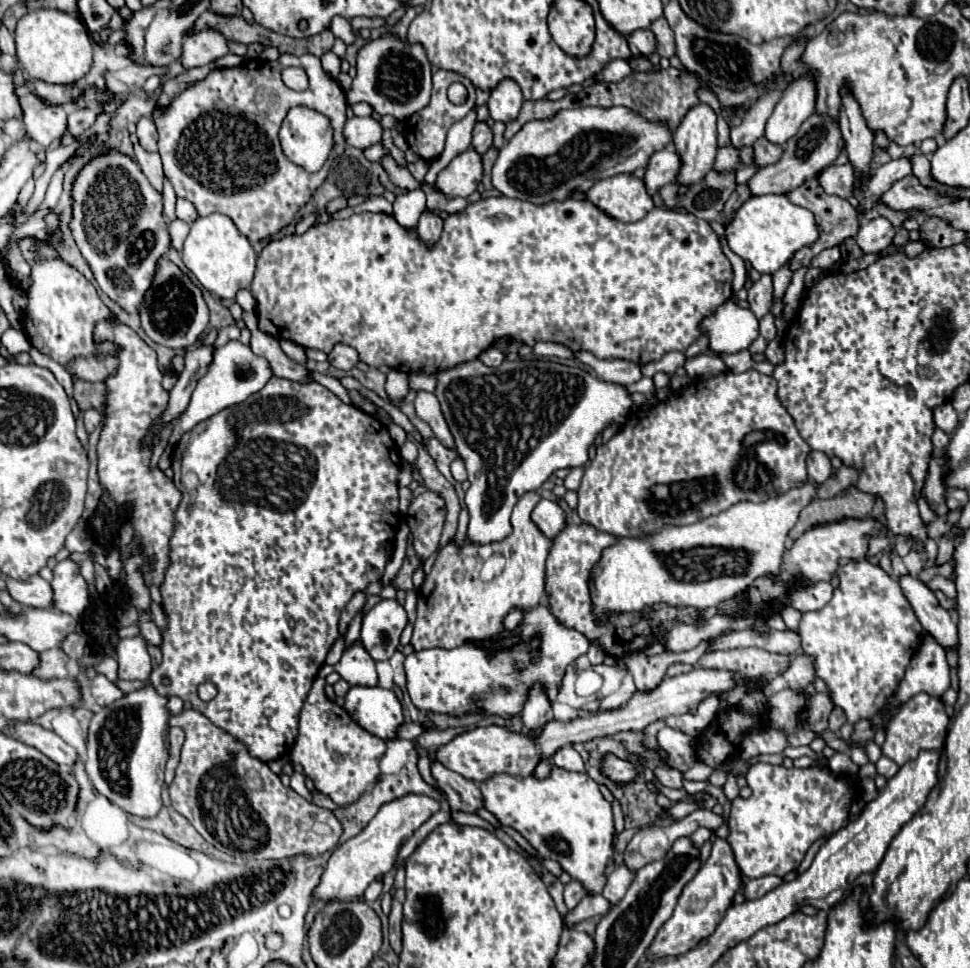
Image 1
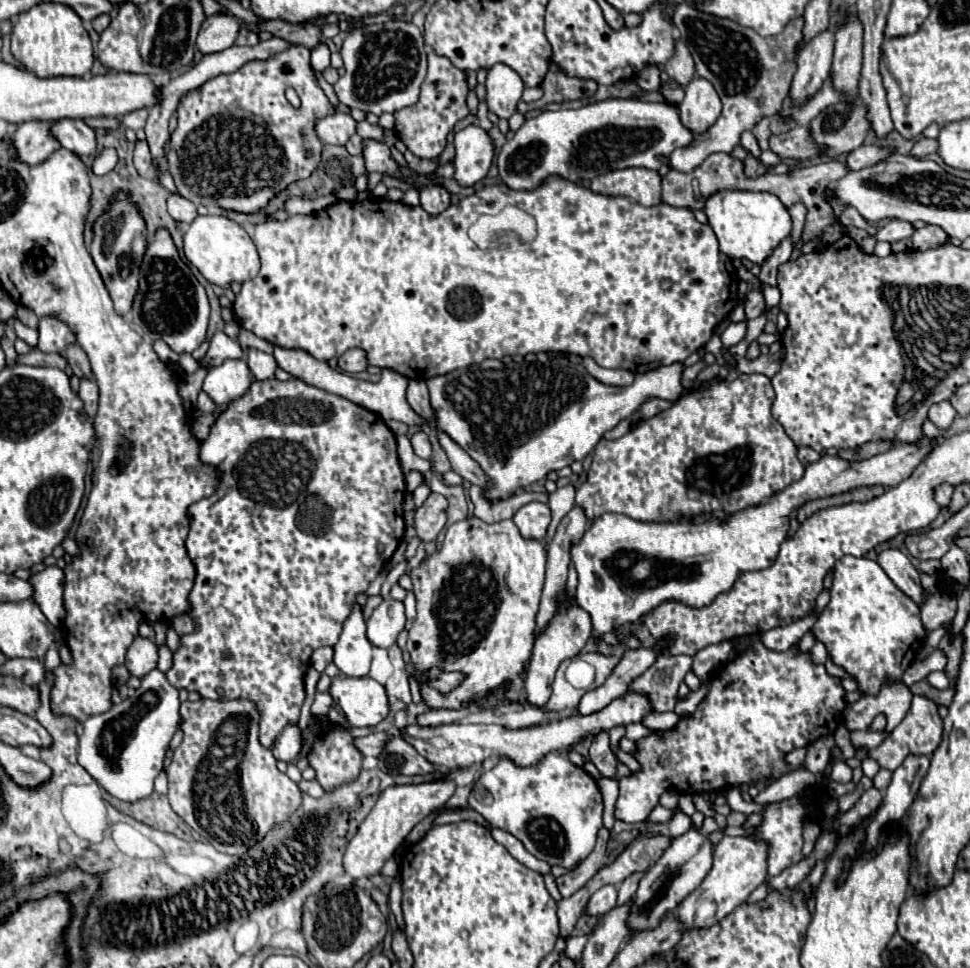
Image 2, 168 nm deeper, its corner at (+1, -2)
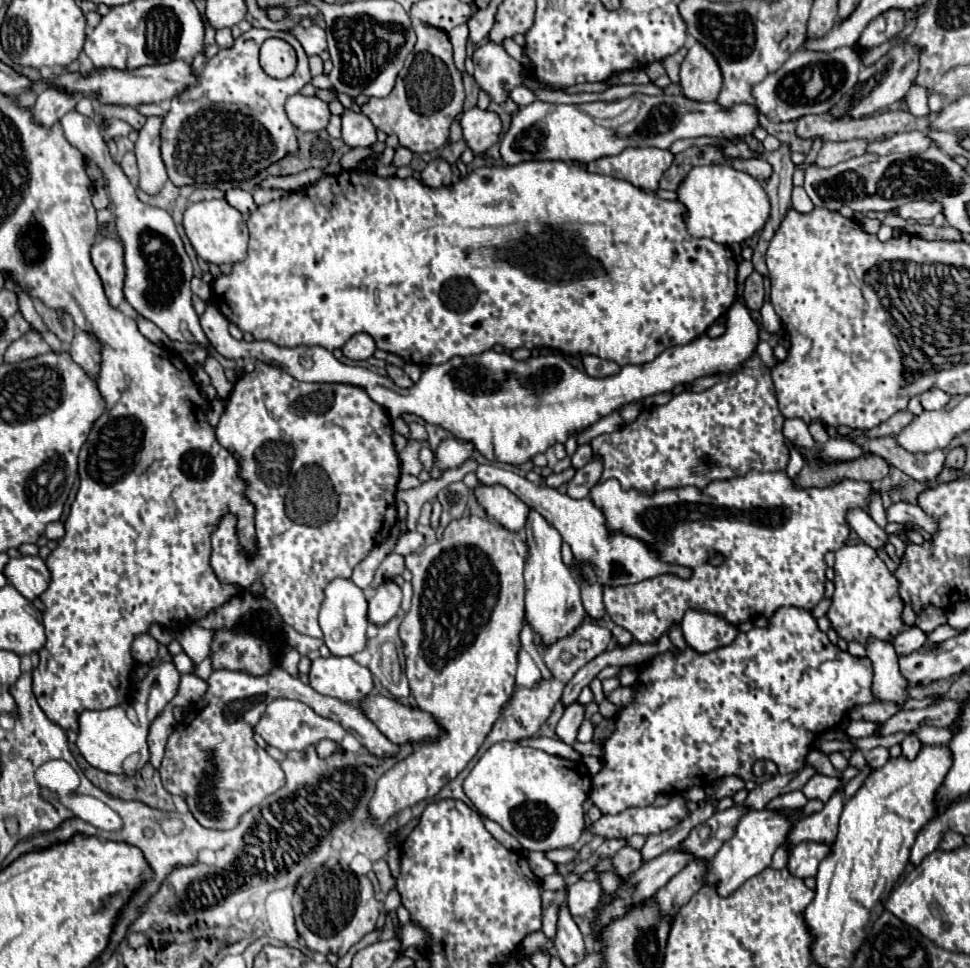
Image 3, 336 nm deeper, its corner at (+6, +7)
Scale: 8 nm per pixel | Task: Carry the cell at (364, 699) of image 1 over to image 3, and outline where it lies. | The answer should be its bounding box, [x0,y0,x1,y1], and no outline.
[310,657,374,703]

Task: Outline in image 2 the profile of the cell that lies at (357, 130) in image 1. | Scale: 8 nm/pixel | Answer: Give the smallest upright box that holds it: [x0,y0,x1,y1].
[315,112,355,144]

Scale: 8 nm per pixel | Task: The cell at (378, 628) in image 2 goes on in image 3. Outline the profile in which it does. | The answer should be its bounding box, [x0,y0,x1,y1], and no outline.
[368,581,402,625]

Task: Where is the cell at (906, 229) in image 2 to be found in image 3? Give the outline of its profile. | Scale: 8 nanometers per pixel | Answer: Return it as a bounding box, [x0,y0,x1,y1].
[892,201,940,221]

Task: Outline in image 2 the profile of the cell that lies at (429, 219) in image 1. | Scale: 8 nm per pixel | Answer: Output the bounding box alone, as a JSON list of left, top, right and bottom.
[421,184,451,214]

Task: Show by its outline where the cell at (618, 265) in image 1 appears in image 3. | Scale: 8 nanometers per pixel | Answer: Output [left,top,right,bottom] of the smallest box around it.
[212,161,738,367]

